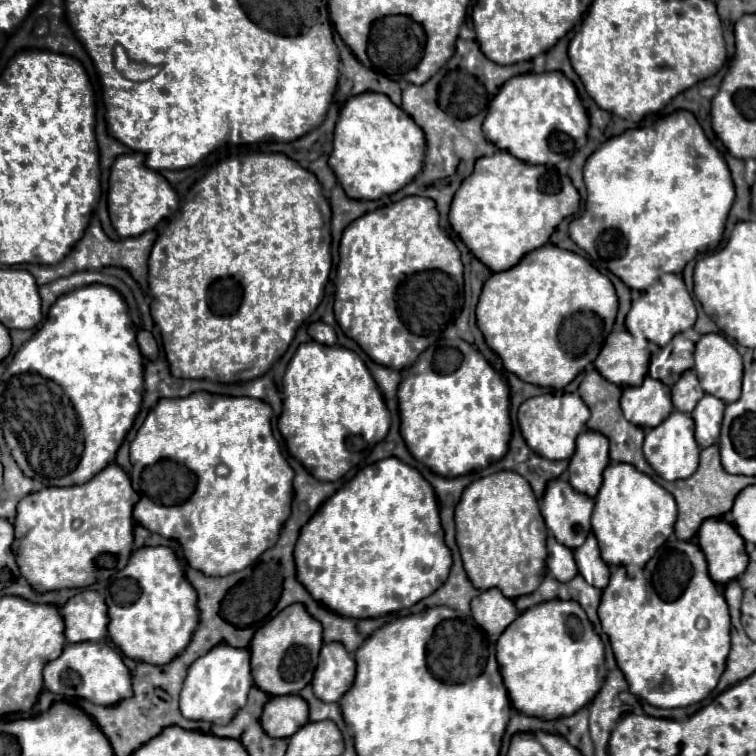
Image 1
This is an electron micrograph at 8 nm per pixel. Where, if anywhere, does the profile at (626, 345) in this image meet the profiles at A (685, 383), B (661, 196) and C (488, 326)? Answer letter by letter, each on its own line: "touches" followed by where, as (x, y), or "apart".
A: apart
B: apart
C: touches (600, 349)

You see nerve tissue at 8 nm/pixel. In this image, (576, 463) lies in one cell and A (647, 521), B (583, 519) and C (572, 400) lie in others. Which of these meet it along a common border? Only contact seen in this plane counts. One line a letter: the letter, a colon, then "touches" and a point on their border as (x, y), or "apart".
A: touches (602, 479)
B: touches (578, 491)
C: touches (575, 443)

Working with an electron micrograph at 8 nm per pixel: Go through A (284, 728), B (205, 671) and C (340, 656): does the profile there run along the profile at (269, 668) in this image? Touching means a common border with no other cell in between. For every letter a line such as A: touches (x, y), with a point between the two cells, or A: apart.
A: touches (283, 695)
B: touches (250, 667)
C: touches (316, 663)

